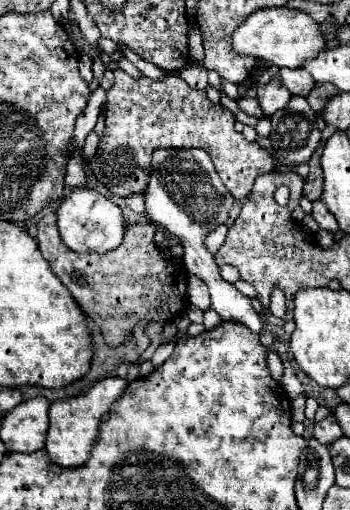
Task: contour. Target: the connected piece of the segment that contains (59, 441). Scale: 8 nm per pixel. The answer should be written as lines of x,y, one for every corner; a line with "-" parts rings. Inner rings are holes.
103,378
87,394
77,396
77,398
57,400
51,404
45,450
51,456
51,460
55,460
55,464
59,464
63,468
79,468
87,462
87,458
91,454
91,446
95,444
97,428
99,428
103,416
109,412
111,404
123,394
125,386
127,386
127,382
123,378

